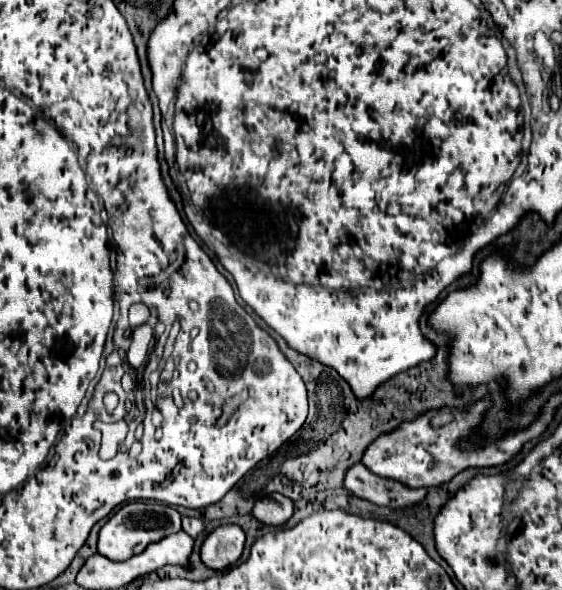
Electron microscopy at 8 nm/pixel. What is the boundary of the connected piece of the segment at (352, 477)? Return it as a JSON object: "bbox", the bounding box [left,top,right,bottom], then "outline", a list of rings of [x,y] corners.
{"bbox":[345,462,425,508],"outline":[[[361,462],[353,464],[353,468],[349,468],[349,472],[345,474],[345,488],[363,500],[369,500],[377,506],[389,506],[389,508],[417,504],[425,498],[425,488],[411,490],[409,486],[397,480],[375,476]]]}

